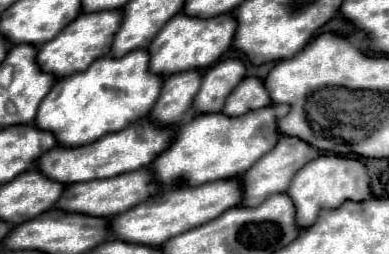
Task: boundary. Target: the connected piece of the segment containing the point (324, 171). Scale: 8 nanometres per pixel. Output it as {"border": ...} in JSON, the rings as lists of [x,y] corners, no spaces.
{"border":[[[322,155],[306,163],[298,173],[292,177],[290,187],[286,189],[286,195],[294,201],[298,227],[310,227],[320,209],[338,209],[344,201],[366,201],[366,197],[372,197],[370,193],[370,177],[366,173],[366,167],[358,159],[346,159],[336,155]]]}

